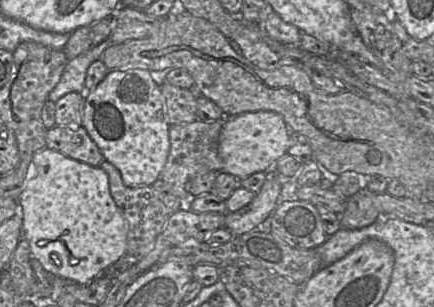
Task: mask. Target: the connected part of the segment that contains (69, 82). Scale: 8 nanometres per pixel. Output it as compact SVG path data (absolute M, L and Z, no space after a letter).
M106 39L99 45L68 61L59 82L49 93L48 99L56 103L70 92L85 94L85 78L89 66L100 59L104 50L112 44L109 39Z

